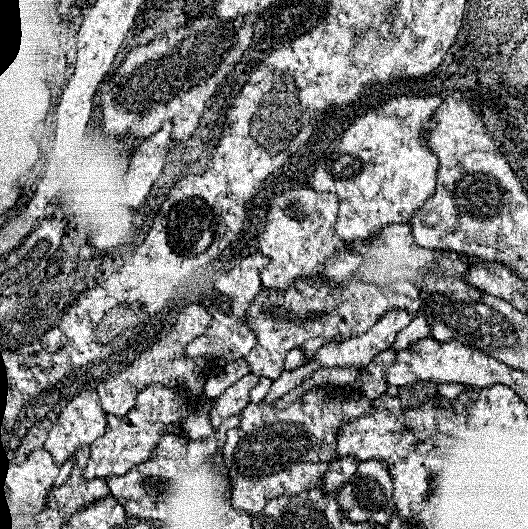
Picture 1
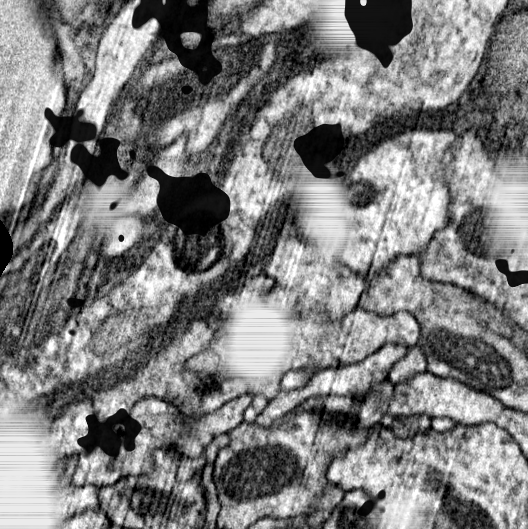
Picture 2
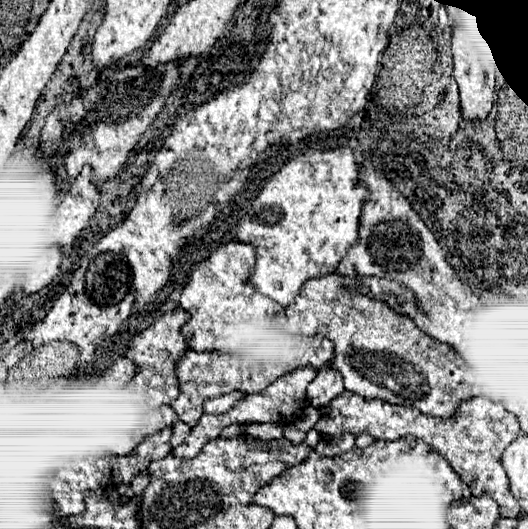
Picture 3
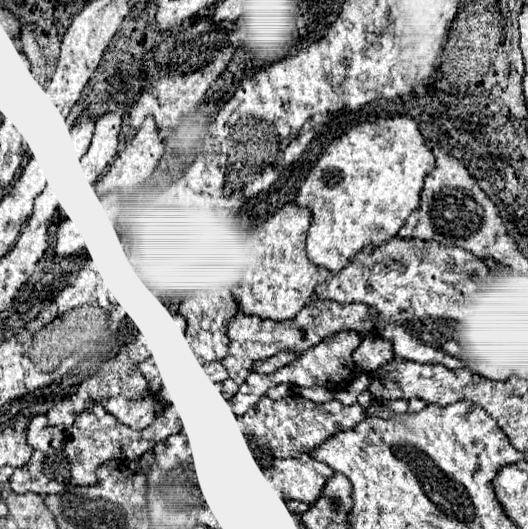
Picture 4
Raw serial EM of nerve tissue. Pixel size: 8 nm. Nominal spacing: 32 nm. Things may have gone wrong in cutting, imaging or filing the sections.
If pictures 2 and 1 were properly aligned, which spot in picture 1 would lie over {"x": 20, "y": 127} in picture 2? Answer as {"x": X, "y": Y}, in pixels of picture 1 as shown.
{"x": 5, "y": 125}

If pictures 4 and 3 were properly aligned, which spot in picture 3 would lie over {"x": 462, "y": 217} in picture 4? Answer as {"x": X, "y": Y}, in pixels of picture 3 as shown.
{"x": 400, "y": 249}

